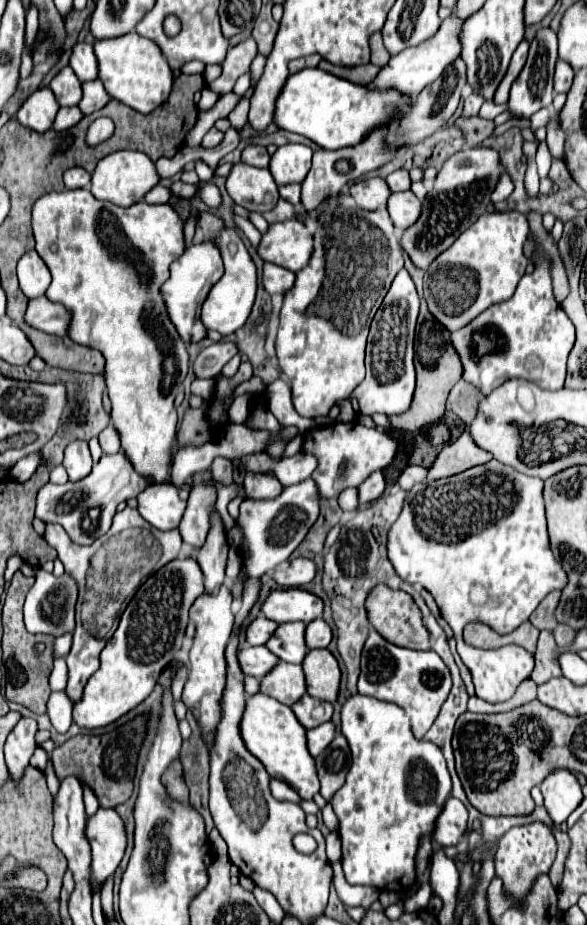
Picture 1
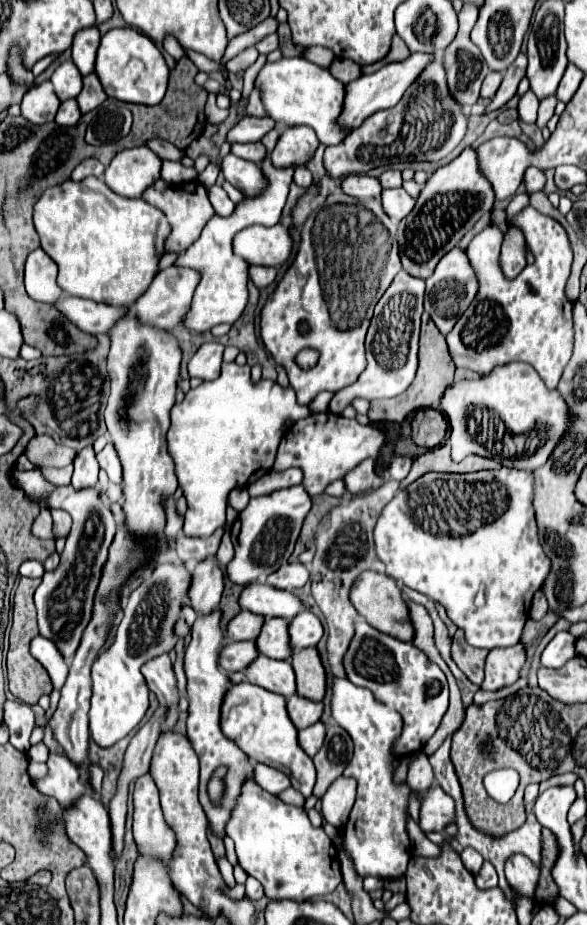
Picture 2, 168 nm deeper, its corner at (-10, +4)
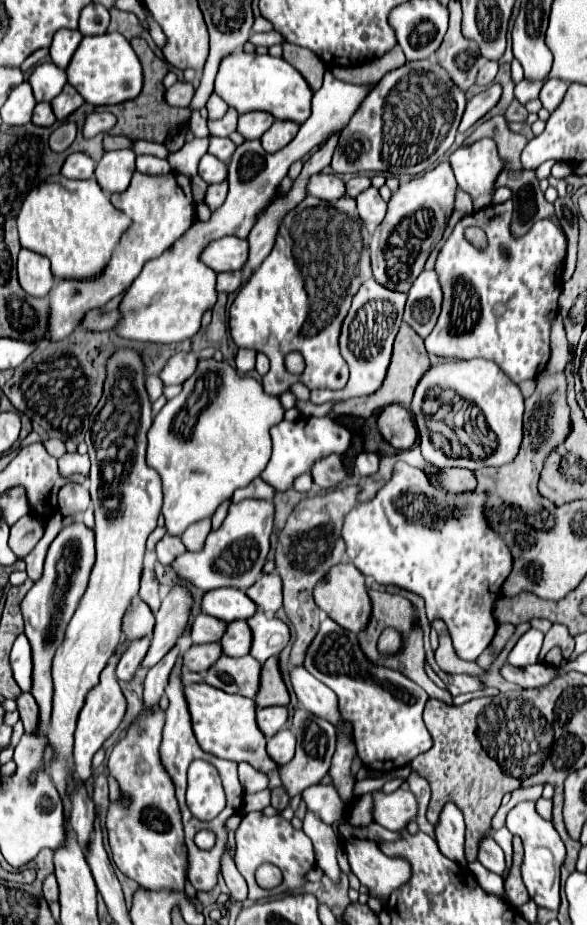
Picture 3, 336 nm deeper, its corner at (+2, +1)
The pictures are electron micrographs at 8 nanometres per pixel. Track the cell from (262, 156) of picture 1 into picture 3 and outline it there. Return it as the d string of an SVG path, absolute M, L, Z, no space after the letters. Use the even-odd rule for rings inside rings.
M211 137L209 139L209 153L215 155L217 159L229 161L233 151L235 151L235 143L231 139L223 139L223 137Z

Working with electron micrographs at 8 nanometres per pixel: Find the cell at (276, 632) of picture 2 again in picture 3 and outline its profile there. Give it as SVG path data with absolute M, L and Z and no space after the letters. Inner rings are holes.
M245 621L227 623L223 637L219 639L223 655L227 657L243 657L249 653L251 647L251 631L247 629Z

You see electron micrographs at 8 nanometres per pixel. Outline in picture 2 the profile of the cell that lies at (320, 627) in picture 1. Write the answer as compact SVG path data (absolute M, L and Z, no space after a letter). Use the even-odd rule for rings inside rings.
M303 610L289 622L289 634L291 634L291 646L293 650L303 650L309 646L317 646L323 638L323 624L321 620L311 612Z

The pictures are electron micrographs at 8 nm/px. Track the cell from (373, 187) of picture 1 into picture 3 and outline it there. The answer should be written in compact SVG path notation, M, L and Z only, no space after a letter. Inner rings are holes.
M317 173L317 177L311 177L311 181L307 181L307 195L321 197L325 201L337 201L345 195L345 183L335 175Z

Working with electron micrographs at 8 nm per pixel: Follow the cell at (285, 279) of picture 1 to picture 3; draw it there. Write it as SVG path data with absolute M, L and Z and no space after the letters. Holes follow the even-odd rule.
M229 271L229 273L217 273L217 283L215 289L217 291L225 291L225 293L235 293L243 283L241 271Z

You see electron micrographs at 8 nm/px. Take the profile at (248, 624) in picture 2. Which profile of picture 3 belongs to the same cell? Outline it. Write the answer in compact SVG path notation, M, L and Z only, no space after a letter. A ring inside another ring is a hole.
M201 613L193 619L189 635L191 635L193 643L213 643L213 641L221 639L225 627L227 627L227 623Z

